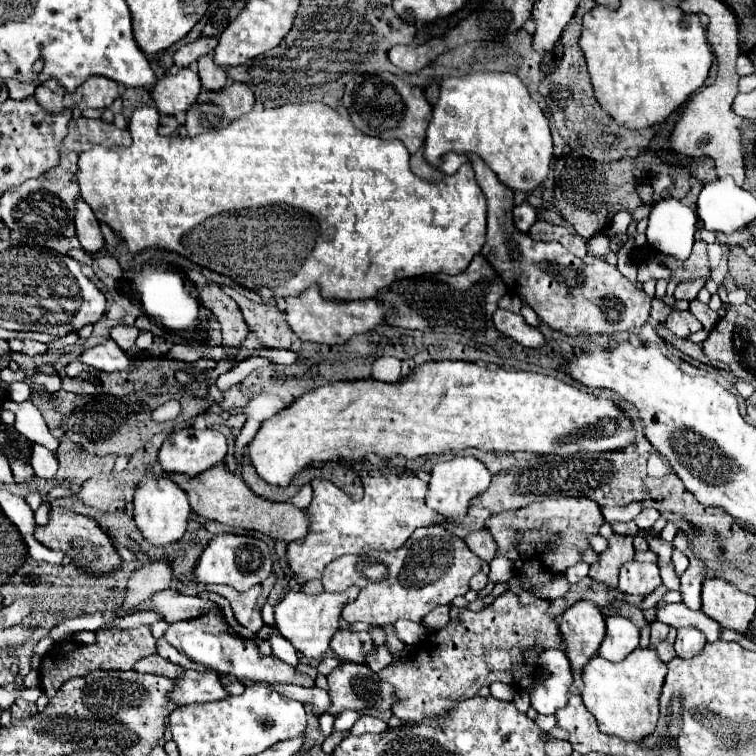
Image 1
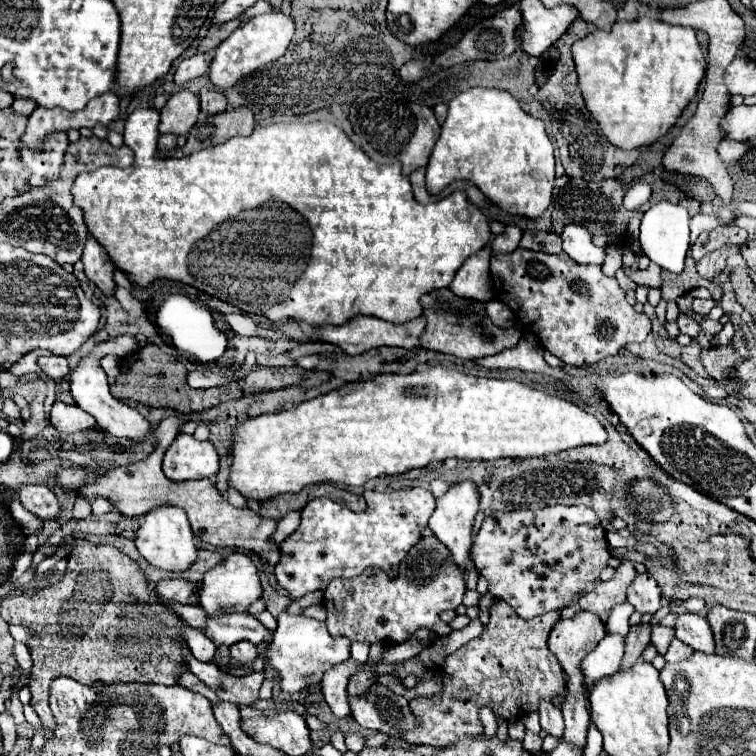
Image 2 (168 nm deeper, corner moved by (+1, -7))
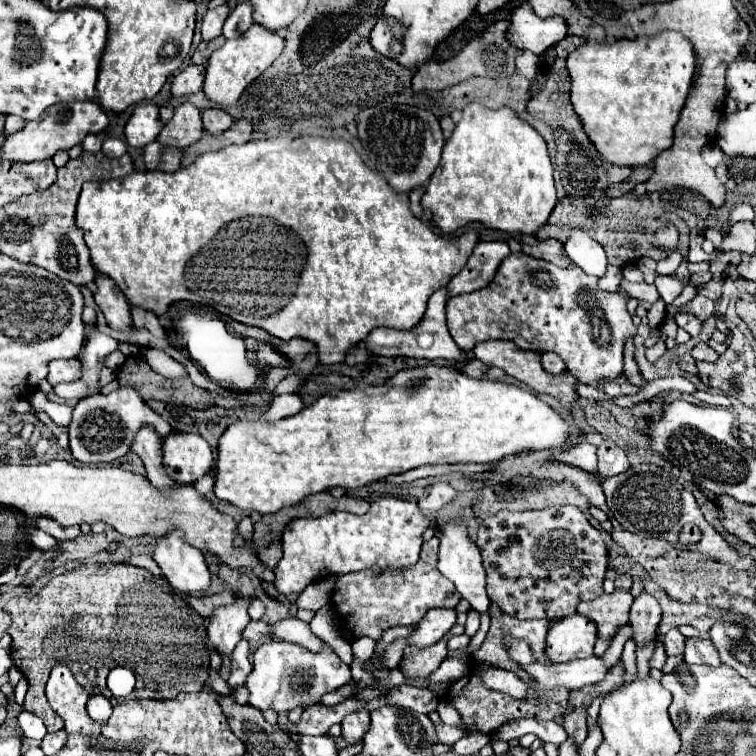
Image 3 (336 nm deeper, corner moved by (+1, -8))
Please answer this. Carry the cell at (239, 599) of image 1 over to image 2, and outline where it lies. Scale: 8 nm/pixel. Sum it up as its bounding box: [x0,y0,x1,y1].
[230,640,258,668]

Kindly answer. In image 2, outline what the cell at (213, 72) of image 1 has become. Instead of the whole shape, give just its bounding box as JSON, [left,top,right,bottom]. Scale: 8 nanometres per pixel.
[200,88,226,114]

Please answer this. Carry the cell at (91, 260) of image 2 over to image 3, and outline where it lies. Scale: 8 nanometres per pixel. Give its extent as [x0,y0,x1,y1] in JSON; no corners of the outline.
[94,271,132,331]

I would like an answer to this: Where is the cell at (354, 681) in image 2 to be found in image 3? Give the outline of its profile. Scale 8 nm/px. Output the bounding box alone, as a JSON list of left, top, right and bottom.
[342,709,368,743]

